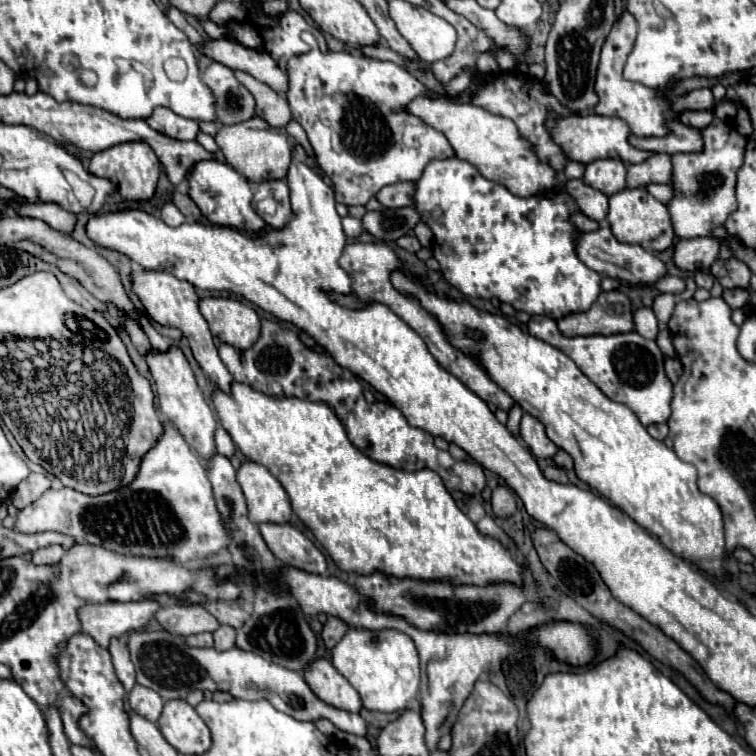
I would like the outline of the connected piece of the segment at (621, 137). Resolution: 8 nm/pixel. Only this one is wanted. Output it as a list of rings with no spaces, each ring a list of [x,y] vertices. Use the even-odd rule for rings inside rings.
[[[571,114],[571,116],[551,116],[549,120],[551,136],[557,144],[563,144],[563,152],[567,152],[569,160],[577,160],[581,164],[589,164],[591,160],[599,158],[617,158],[625,164],[639,164],[653,156],[653,152],[645,152],[635,148],[629,142],[629,126],[621,118],[605,118],[605,116],[595,116],[595,114]]]

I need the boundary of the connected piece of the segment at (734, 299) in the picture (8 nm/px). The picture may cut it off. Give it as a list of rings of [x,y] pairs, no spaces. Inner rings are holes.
[[[731,288],[731,290],[723,290],[723,300],[727,300],[727,304],[735,310],[735,308],[745,308],[747,300],[749,300],[749,290],[745,288]]]

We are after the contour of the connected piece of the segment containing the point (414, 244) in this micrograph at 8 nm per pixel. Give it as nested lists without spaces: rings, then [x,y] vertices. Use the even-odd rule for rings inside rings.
[[[401,236],[401,238],[397,240],[397,246],[403,248],[403,250],[407,250],[407,252],[417,252],[417,250],[421,250],[421,244],[419,244],[419,240],[417,240],[415,236]]]

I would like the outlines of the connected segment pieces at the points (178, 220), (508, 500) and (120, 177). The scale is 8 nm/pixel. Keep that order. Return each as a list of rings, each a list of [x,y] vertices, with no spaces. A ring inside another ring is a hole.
[[[165,204],[161,208],[161,220],[167,224],[167,226],[179,226],[185,222],[185,216],[179,212],[179,208],[175,204]]]
[[[497,486],[493,490],[493,498],[491,498],[491,506],[493,506],[493,512],[497,518],[509,518],[515,514],[517,510],[517,502],[515,502],[515,496],[509,488],[505,486]]]
[[[123,142],[123,144],[111,146],[107,150],[95,152],[89,160],[87,170],[95,176],[115,180],[115,184],[119,184],[119,194],[127,200],[149,200],[153,196],[157,180],[159,180],[161,162],[147,142]]]

